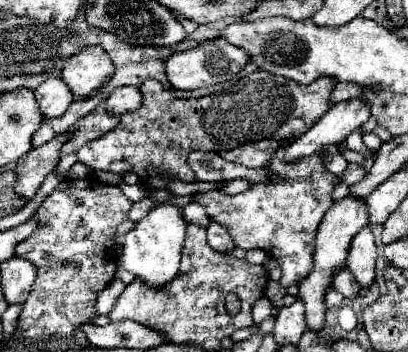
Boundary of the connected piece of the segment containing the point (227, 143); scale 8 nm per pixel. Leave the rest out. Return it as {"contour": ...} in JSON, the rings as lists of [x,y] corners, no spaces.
{"contour":[[[254,71],[228,91],[200,99],[176,99],[158,81],[146,79],[140,85],[144,95],[142,105],[134,113],[122,115],[114,131],[110,129],[100,139],[84,145],[78,151],[78,161],[92,169],[118,175],[134,171],[148,191],[166,189],[164,185],[170,181],[190,181],[190,167],[186,163],[190,151],[218,153],[248,141],[282,141],[306,133],[330,109],[330,91],[334,91],[334,85],[336,81],[332,77],[320,77],[310,85],[300,85],[266,71]]]}

